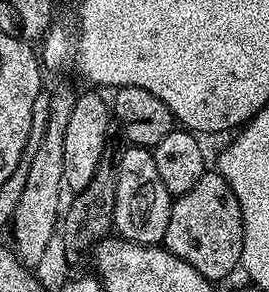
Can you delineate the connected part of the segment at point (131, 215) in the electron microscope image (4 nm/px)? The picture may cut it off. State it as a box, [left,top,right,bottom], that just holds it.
[113,145,172,246]

